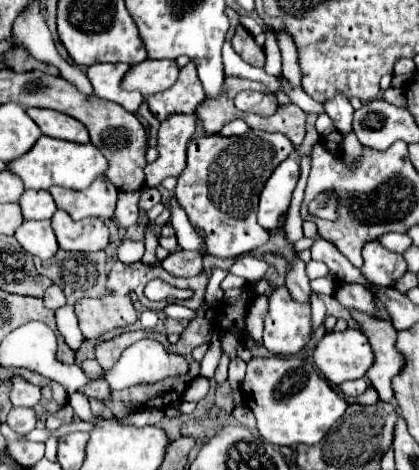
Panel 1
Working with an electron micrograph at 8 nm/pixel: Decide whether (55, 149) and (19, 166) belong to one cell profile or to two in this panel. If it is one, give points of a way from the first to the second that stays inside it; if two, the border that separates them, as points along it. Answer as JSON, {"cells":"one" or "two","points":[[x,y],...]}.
{"cells":"one","points":[[37,155]]}

